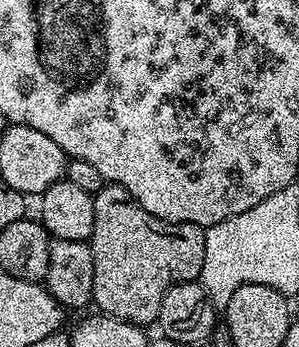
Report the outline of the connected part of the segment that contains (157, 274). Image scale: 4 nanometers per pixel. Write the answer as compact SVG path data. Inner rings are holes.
M106 183L93 196L95 226L91 247L95 258L93 304L104 315L149 326L159 314L163 294L171 286L200 277L205 229L198 224L172 224L147 214L129 200L127 190Z

